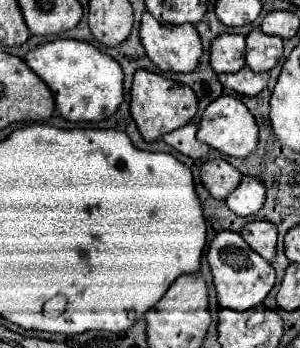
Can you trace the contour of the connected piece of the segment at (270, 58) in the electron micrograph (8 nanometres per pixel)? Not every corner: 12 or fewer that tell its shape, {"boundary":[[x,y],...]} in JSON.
{"boundary":[[251,30],[245,36],[245,64],[271,70],[283,56],[279,36]]}

